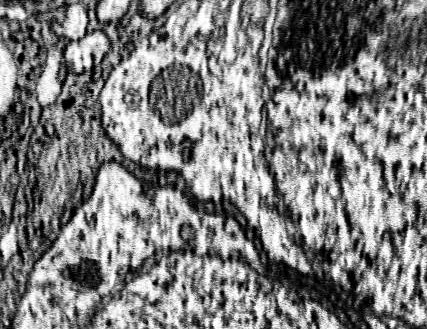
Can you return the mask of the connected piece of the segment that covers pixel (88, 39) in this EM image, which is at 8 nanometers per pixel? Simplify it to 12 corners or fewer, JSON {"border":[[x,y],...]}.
{"border":[[102,30],[71,41],[64,49],[70,72],[93,69],[110,41]]}

